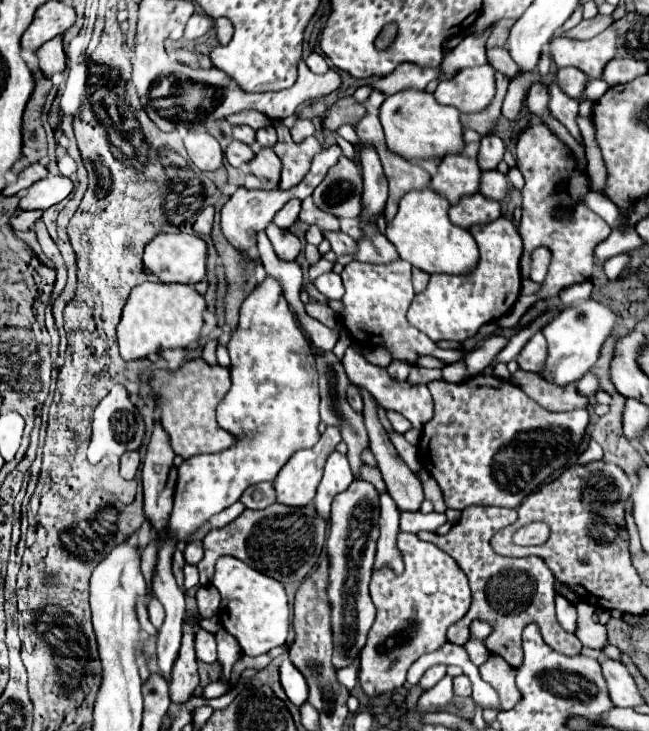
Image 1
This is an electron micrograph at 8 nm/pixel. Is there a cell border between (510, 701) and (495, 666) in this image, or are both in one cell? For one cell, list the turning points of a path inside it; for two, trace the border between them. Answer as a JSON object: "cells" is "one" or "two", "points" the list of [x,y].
{"cells":"one","points":[[506,682]]}

